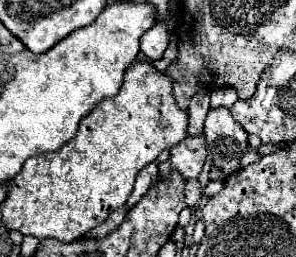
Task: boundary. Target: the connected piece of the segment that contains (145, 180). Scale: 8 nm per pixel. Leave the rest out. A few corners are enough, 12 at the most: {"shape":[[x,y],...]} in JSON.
{"shape":[[157,161],[137,175],[127,205],[133,207],[159,177]]}

